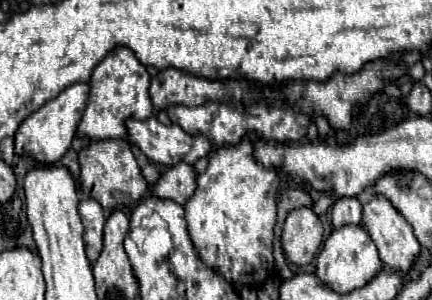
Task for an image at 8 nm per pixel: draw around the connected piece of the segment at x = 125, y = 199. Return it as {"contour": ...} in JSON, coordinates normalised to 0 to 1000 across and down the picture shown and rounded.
{"contour":[[[213,470],[181,517],[185,530],[185,610],[241,697],[315,683],[343,637],[343,610],[301,503],[296,470]]]}

